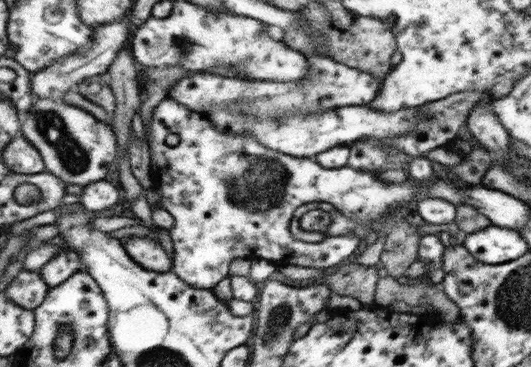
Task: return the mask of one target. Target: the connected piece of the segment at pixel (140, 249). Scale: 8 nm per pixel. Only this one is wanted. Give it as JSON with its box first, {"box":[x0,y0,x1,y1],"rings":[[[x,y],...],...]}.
{"box":[124,237,172,273],"rings":[[[129,237],[124,240],[125,249],[130,257],[143,268],[156,270],[158,273],[170,272],[172,261],[158,241],[147,237]]]}

